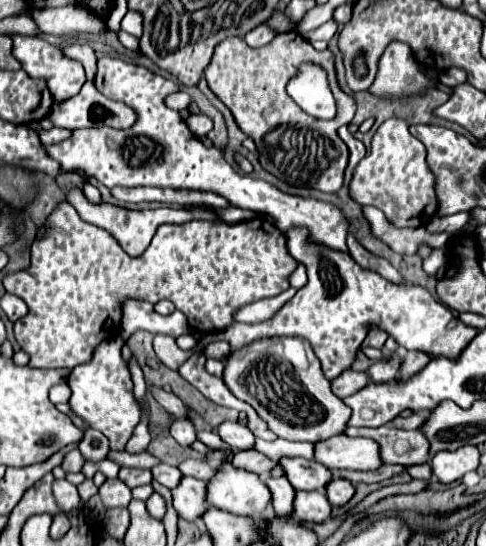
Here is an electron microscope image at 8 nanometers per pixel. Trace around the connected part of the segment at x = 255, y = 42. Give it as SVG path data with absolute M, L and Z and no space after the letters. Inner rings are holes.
M259 25L259 27L255 27L255 29L253 29L249 35L245 35L245 43L247 43L249 47L257 49L257 47L263 47L263 45L271 43L275 35L277 35L277 33L275 33L275 31L271 31L269 27Z

